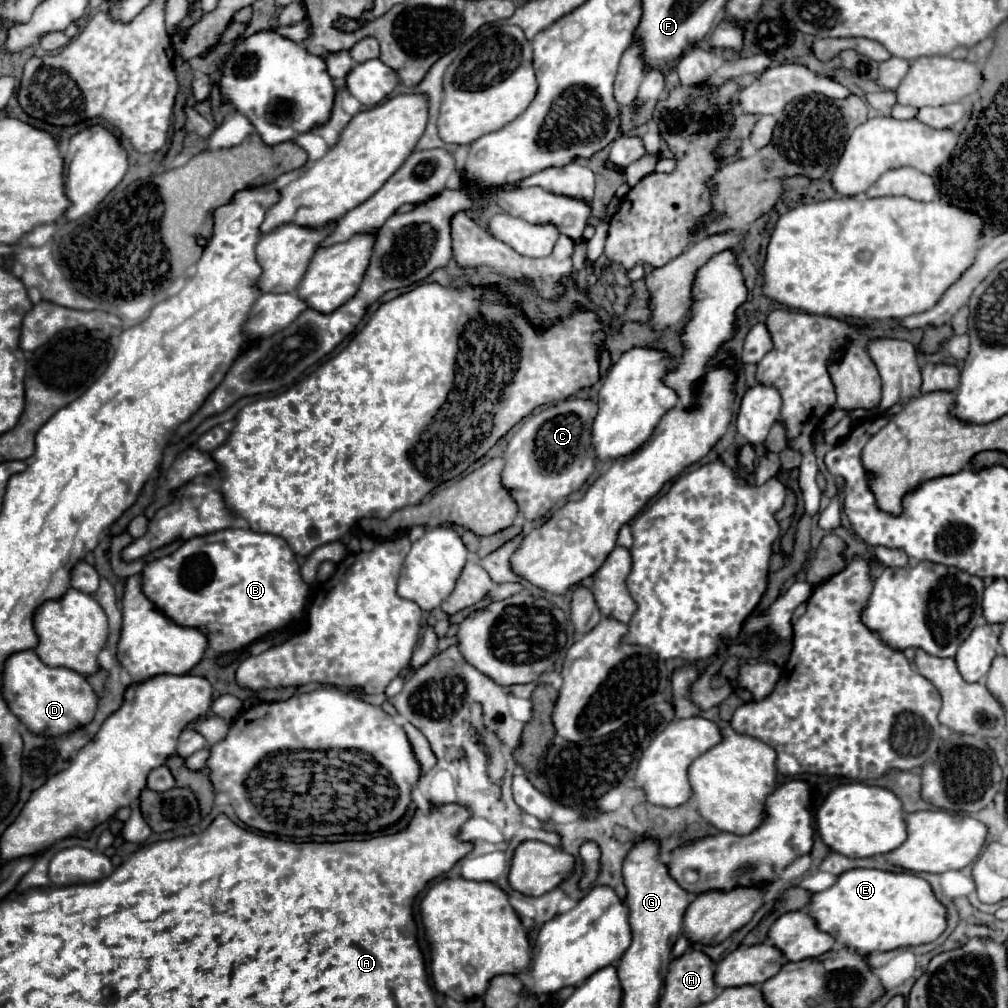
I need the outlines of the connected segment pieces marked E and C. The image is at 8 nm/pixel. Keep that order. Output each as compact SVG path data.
M856 868L840 874L838 882L824 890L816 892L810 902L810 914L816 918L818 928L832 934L838 942L844 946L856 950L856 952L886 952L906 946L920 946L926 942L934 942L942 936L948 924L948 910L946 906L936 898L932 886L908 872L886 872L886 870L868 870L868 868Z
M568 398L554 408L540 410L528 416L522 428L512 436L504 452L502 486L518 504L518 512L526 520L544 518L550 508L576 492L594 472L594 446L590 428L598 406L592 400Z

